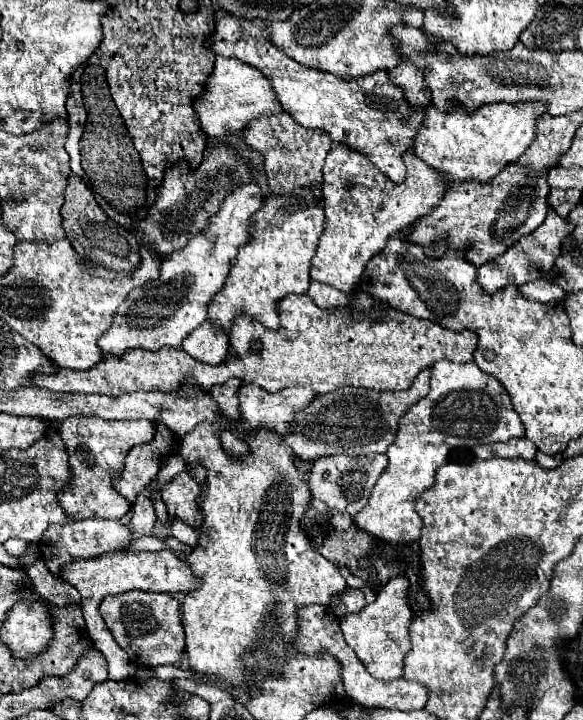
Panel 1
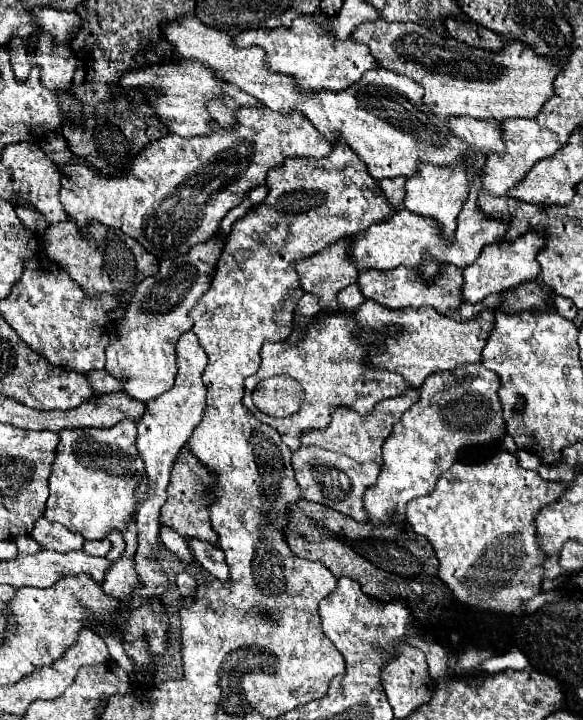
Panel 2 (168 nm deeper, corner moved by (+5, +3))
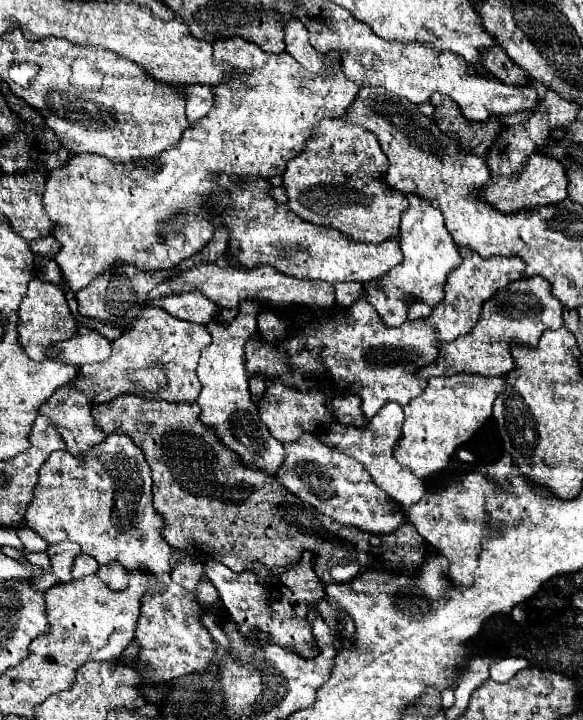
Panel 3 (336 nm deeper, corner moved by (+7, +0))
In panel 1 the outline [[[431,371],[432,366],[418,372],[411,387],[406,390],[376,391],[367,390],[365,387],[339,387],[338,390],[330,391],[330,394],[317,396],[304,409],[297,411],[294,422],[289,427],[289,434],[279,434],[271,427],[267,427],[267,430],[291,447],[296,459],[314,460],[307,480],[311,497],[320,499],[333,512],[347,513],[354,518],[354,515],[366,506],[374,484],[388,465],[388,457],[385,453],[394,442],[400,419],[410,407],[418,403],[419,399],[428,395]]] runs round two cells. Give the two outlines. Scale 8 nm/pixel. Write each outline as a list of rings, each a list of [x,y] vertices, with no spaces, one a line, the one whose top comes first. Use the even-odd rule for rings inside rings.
[[[432,366],[418,372],[406,390],[367,390],[365,387],[344,386],[330,394],[317,396],[304,409],[297,411],[289,434],[282,435],[271,427],[267,430],[292,448],[296,459],[316,460],[329,455],[374,455],[386,453],[394,442],[400,419],[410,407],[429,393]]]
[[[385,453],[374,455],[350,456],[329,455],[314,460],[307,480],[313,499],[320,499],[333,512],[347,513],[354,518],[368,502],[372,489],[388,465]]]

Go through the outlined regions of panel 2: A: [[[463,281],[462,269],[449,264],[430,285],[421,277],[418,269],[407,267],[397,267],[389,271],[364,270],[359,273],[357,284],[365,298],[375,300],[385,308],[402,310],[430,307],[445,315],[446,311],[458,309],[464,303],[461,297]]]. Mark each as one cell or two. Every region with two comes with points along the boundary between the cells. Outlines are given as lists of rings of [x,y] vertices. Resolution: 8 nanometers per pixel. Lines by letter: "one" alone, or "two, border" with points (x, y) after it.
A: one

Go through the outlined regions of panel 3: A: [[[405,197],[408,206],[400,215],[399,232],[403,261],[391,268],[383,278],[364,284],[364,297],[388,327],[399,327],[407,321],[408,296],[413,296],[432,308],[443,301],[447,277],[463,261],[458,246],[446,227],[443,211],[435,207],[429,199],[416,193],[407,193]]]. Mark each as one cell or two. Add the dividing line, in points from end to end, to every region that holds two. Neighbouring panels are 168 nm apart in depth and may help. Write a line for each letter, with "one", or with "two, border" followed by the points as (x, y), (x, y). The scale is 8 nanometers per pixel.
A: one

